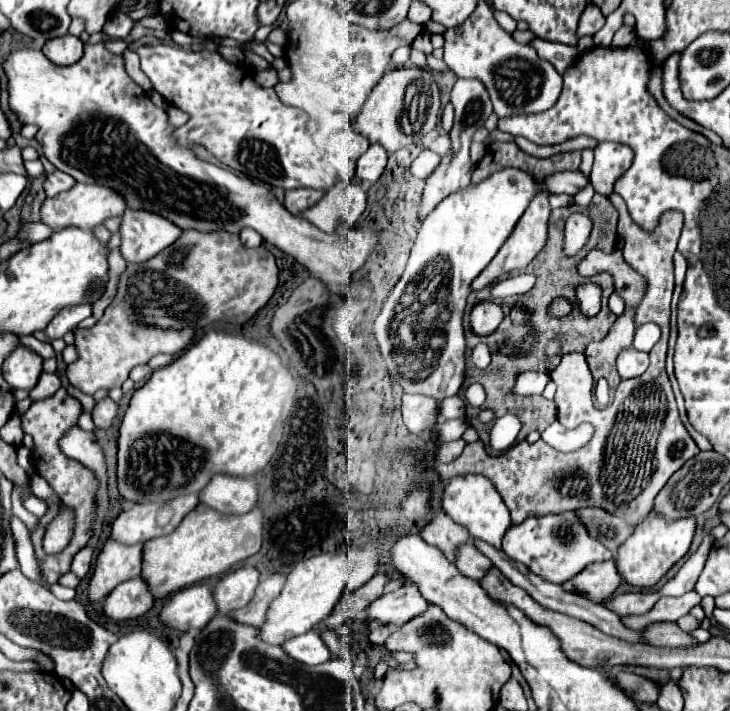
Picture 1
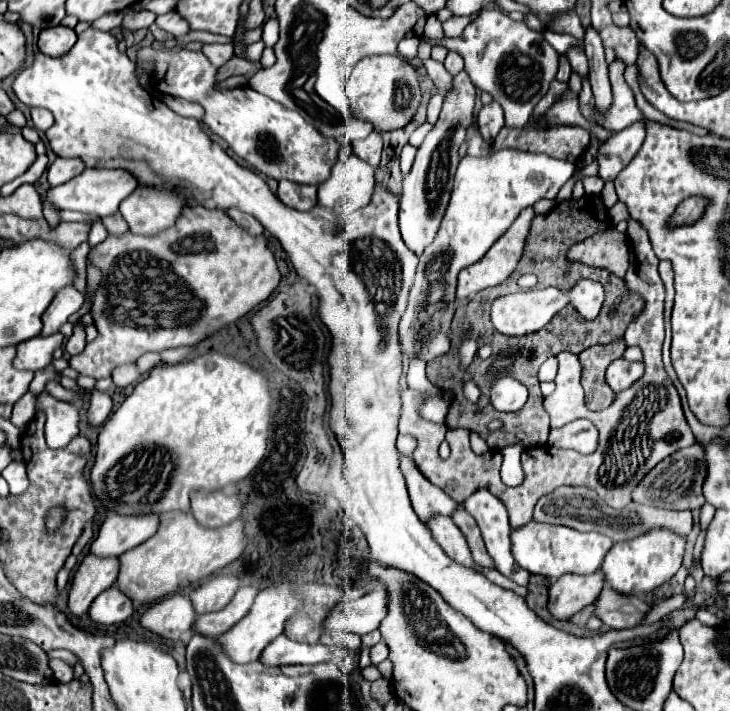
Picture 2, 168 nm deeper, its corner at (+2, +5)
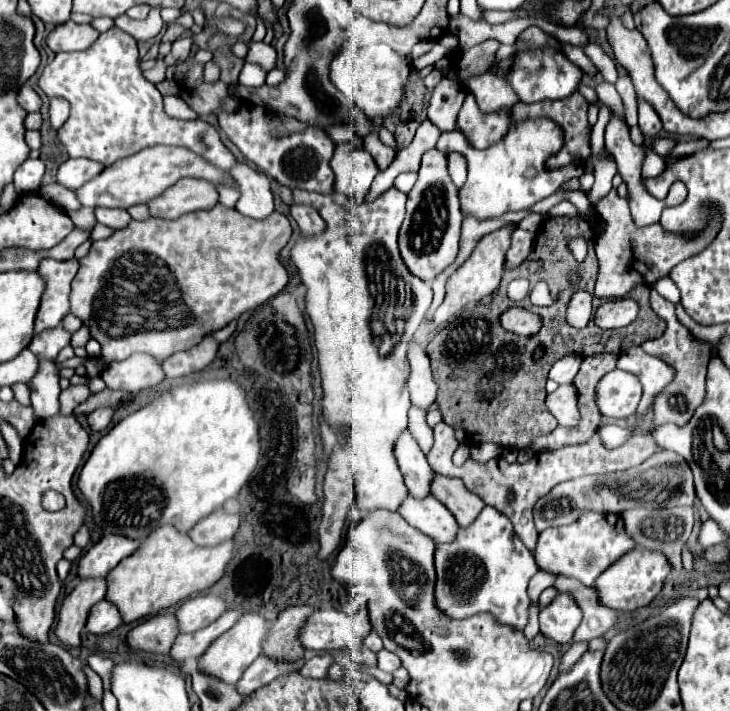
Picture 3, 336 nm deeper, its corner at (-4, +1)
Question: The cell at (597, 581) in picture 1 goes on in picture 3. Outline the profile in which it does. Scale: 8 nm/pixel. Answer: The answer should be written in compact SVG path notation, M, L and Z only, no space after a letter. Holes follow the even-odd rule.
M560 592L542 612L540 612L540 632L558 644L572 642L574 630L582 622L582 610L574 604L574 596Z

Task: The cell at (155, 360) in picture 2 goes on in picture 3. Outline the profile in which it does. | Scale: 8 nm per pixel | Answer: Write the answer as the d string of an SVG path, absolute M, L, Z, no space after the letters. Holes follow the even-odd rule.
M204 338L198 346L186 350L186 352L178 352L168 356L166 360L160 362L166 378L182 378L188 376L196 370L204 370L216 356L216 342L210 338Z

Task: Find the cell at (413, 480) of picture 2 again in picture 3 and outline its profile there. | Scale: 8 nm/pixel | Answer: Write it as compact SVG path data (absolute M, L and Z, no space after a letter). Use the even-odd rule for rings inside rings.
M402 432L394 454L398 458L398 466L404 474L406 486L412 492L414 498L422 500L430 494L430 486L434 480L434 470L426 460L426 454L418 448L416 440L410 436L410 432Z

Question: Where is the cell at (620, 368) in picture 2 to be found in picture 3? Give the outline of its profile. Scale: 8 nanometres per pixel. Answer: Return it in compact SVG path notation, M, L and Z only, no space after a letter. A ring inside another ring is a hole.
M624 370L608 372L598 384L598 408L604 416L628 418L642 398L640 380Z

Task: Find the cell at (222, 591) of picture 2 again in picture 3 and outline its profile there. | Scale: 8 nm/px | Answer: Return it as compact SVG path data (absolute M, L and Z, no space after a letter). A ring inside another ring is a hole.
M198 594L194 598L188 598L178 610L178 628L180 632L194 632L198 628L204 628L206 624L214 622L222 612L226 612L228 604L222 596L216 594Z

